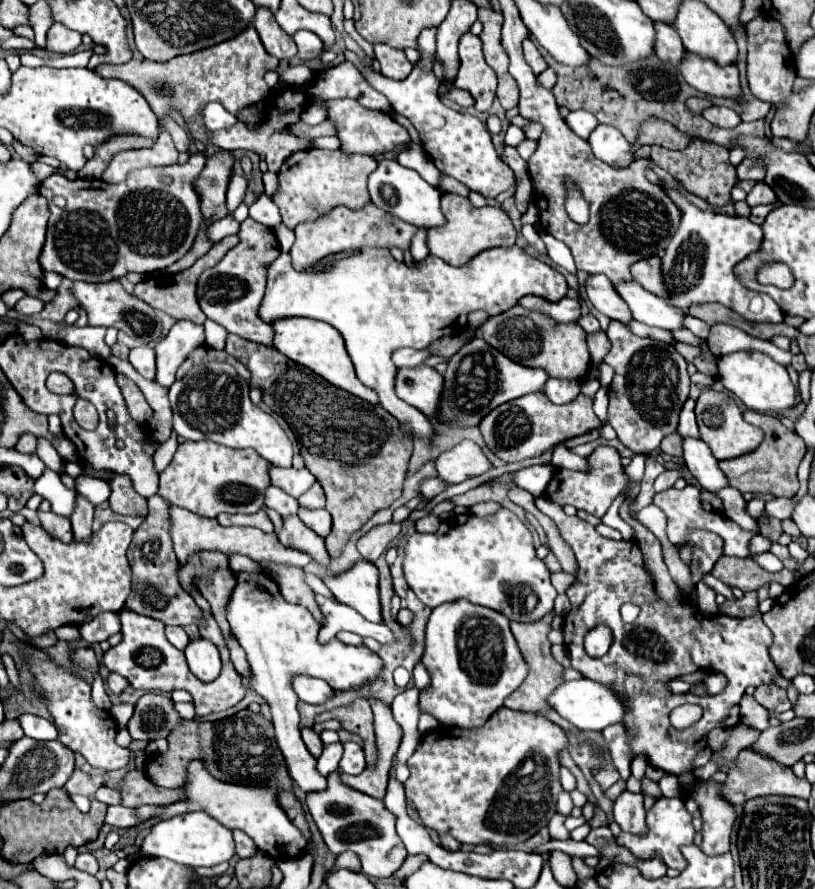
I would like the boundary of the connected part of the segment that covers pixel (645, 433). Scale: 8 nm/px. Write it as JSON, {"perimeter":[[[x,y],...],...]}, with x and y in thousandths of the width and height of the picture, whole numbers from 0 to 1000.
{"perimeter":[[[750,361],[745,379],[750,384],[750,395],[742,402],[742,408],[755,415],[747,435],[745,476],[757,485],[757,492],[767,503],[777,510],[794,512],[809,503],[816,489],[828,487],[831,483],[833,462],[845,447],[843,406],[826,388],[782,379],[760,361]]]}

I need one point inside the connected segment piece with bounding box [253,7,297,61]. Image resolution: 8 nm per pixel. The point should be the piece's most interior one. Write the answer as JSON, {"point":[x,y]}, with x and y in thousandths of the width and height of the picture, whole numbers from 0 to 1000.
{"point":[339,47]}

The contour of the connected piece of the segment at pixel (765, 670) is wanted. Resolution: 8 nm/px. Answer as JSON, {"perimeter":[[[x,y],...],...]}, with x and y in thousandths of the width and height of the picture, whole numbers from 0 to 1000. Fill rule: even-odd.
{"perimeter":[[[669,557],[659,559],[656,568],[681,586],[688,604],[703,618],[708,629],[708,654],[696,663],[701,687],[691,694],[691,717],[701,739],[701,750],[718,764],[752,773],[762,786],[774,791],[772,802],[764,809],[774,854],[791,852],[799,863],[826,872],[848,867],[850,852],[867,840],[867,825],[877,818],[897,820],[907,813],[907,789],[914,773],[948,768],[948,762],[956,762],[941,730],[948,714],[936,701],[934,687],[904,696],[894,692],[860,692],[860,687],[843,674],[833,681],[818,681],[806,672],[804,654],[794,642],[789,622],[779,609],[750,609],[737,604],[725,588],[693,579],[691,570],[674,564]],[[772,672],[779,672],[777,676],[787,681],[779,701],[767,701],[760,690],[762,681],[772,676]],[[735,701],[750,705],[752,726],[745,737],[723,739],[715,730],[715,717]],[[855,754],[887,757],[892,762],[892,773],[882,782],[831,782],[818,775],[821,766]],[[838,791],[858,793],[863,807],[840,818],[838,825],[831,825],[821,811],[821,802]]]}

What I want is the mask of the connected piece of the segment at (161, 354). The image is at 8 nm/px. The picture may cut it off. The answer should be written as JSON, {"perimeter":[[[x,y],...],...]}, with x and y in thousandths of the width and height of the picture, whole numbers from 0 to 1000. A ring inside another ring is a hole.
{"perimeter":[[[217,361],[207,377],[198,381],[190,390],[193,397],[193,420],[190,429],[200,435],[210,435],[215,429],[217,413],[227,406],[227,402],[252,386],[249,366],[237,361]]]}

